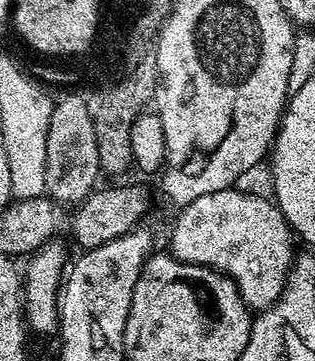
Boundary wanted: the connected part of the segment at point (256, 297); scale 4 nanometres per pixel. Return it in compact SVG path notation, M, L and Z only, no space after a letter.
M233 186L226 190L218 190L214 194L202 194L202 198L194 198L194 202L183 205L179 209L180 217L172 228L170 252L178 260L201 264L228 276L236 283L236 289L249 309L263 310L271 308L284 291L284 278L294 259L294 233L271 199L263 200L252 192L239 192L238 189L239 187Z

